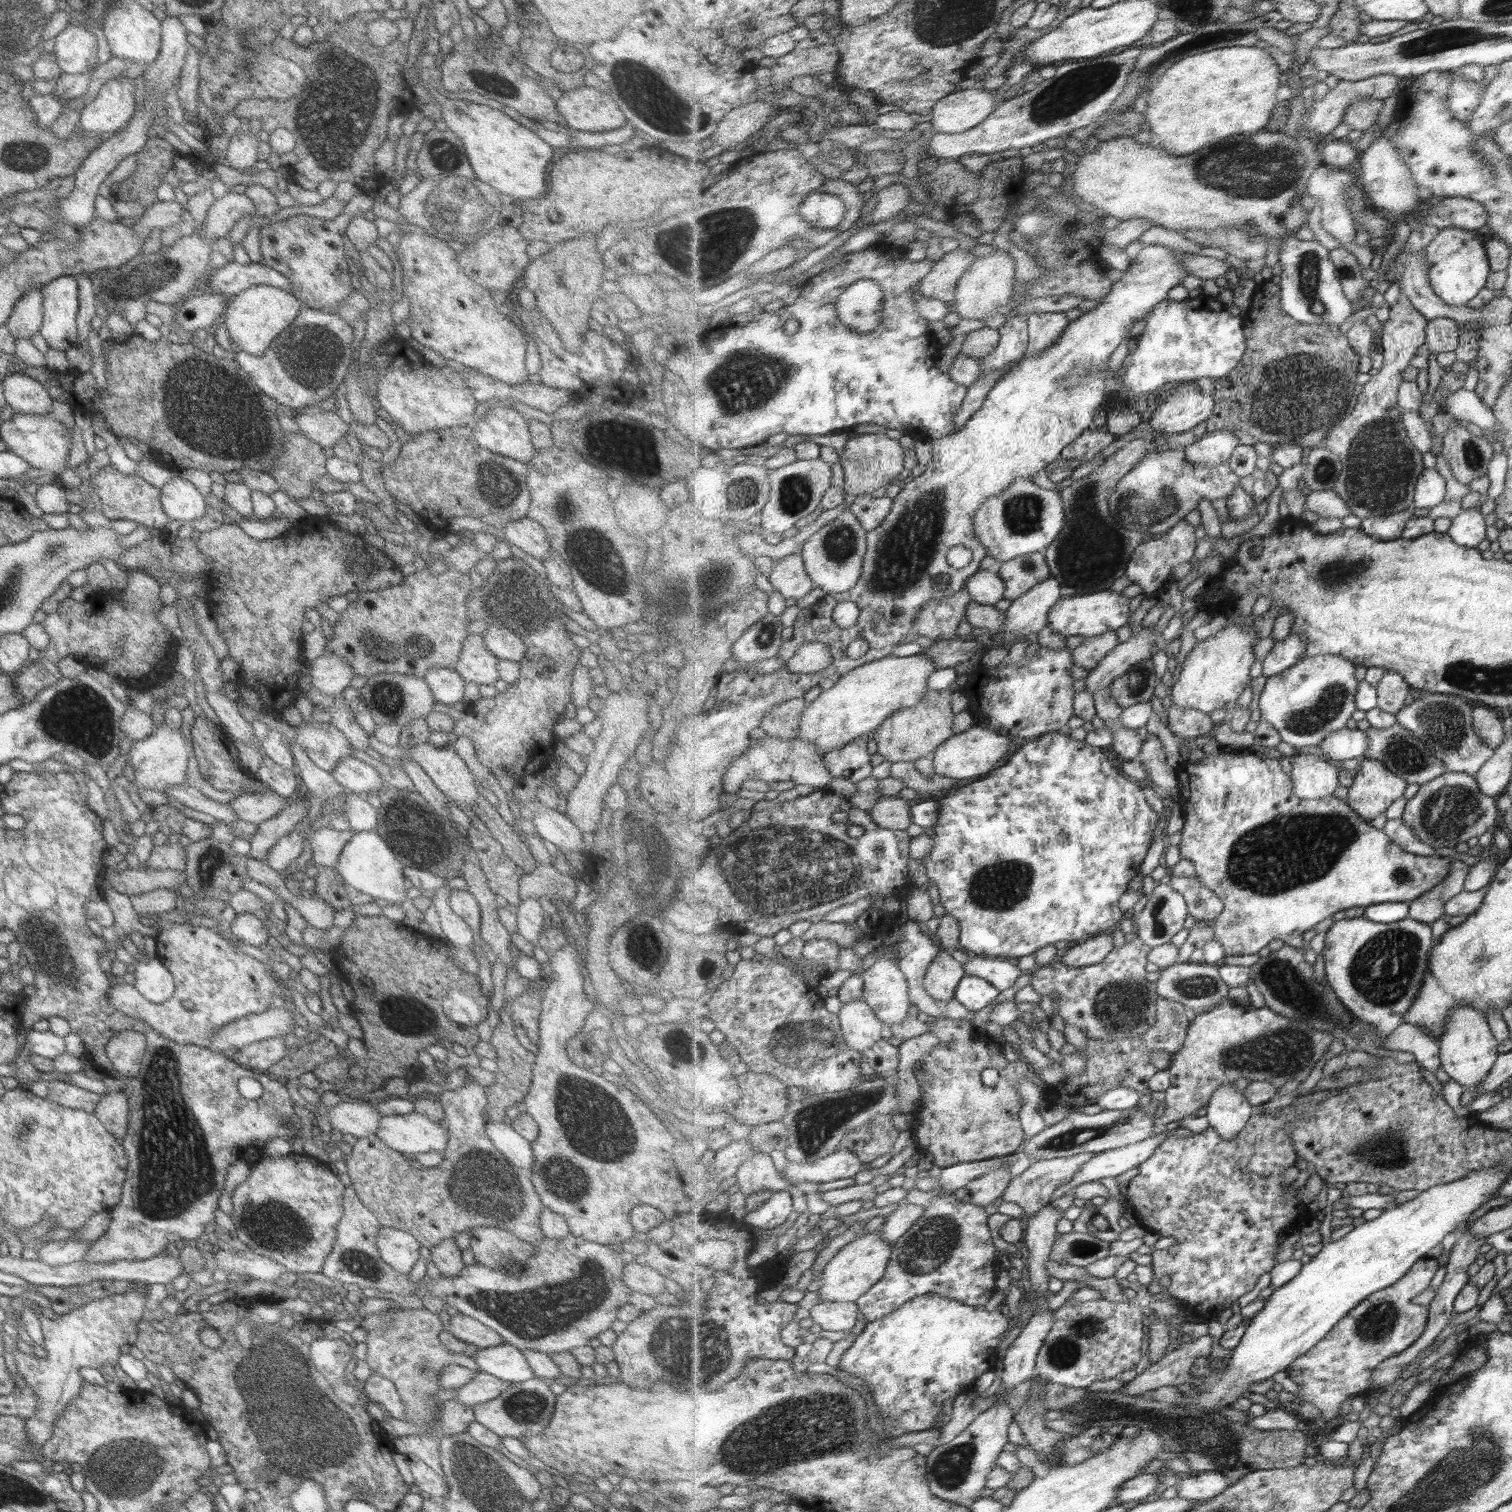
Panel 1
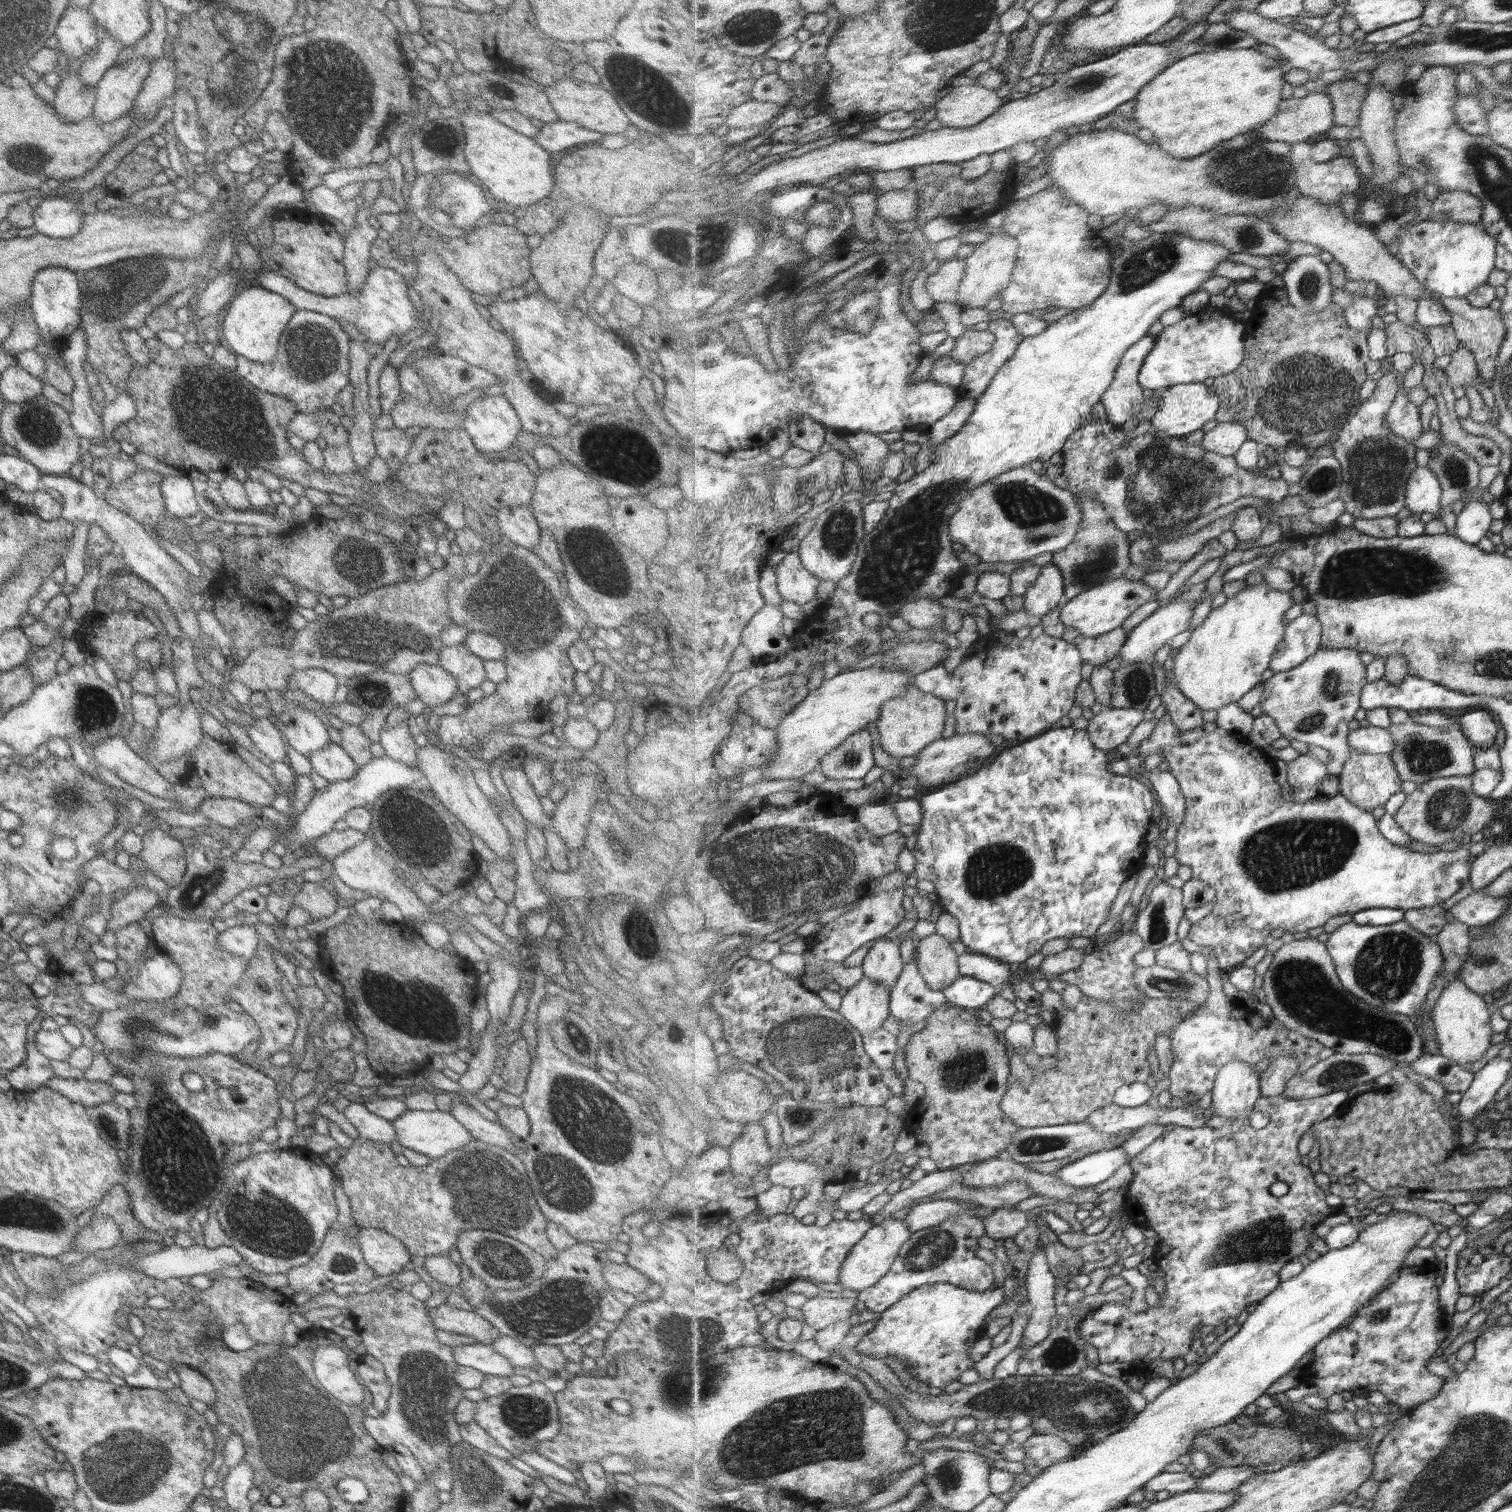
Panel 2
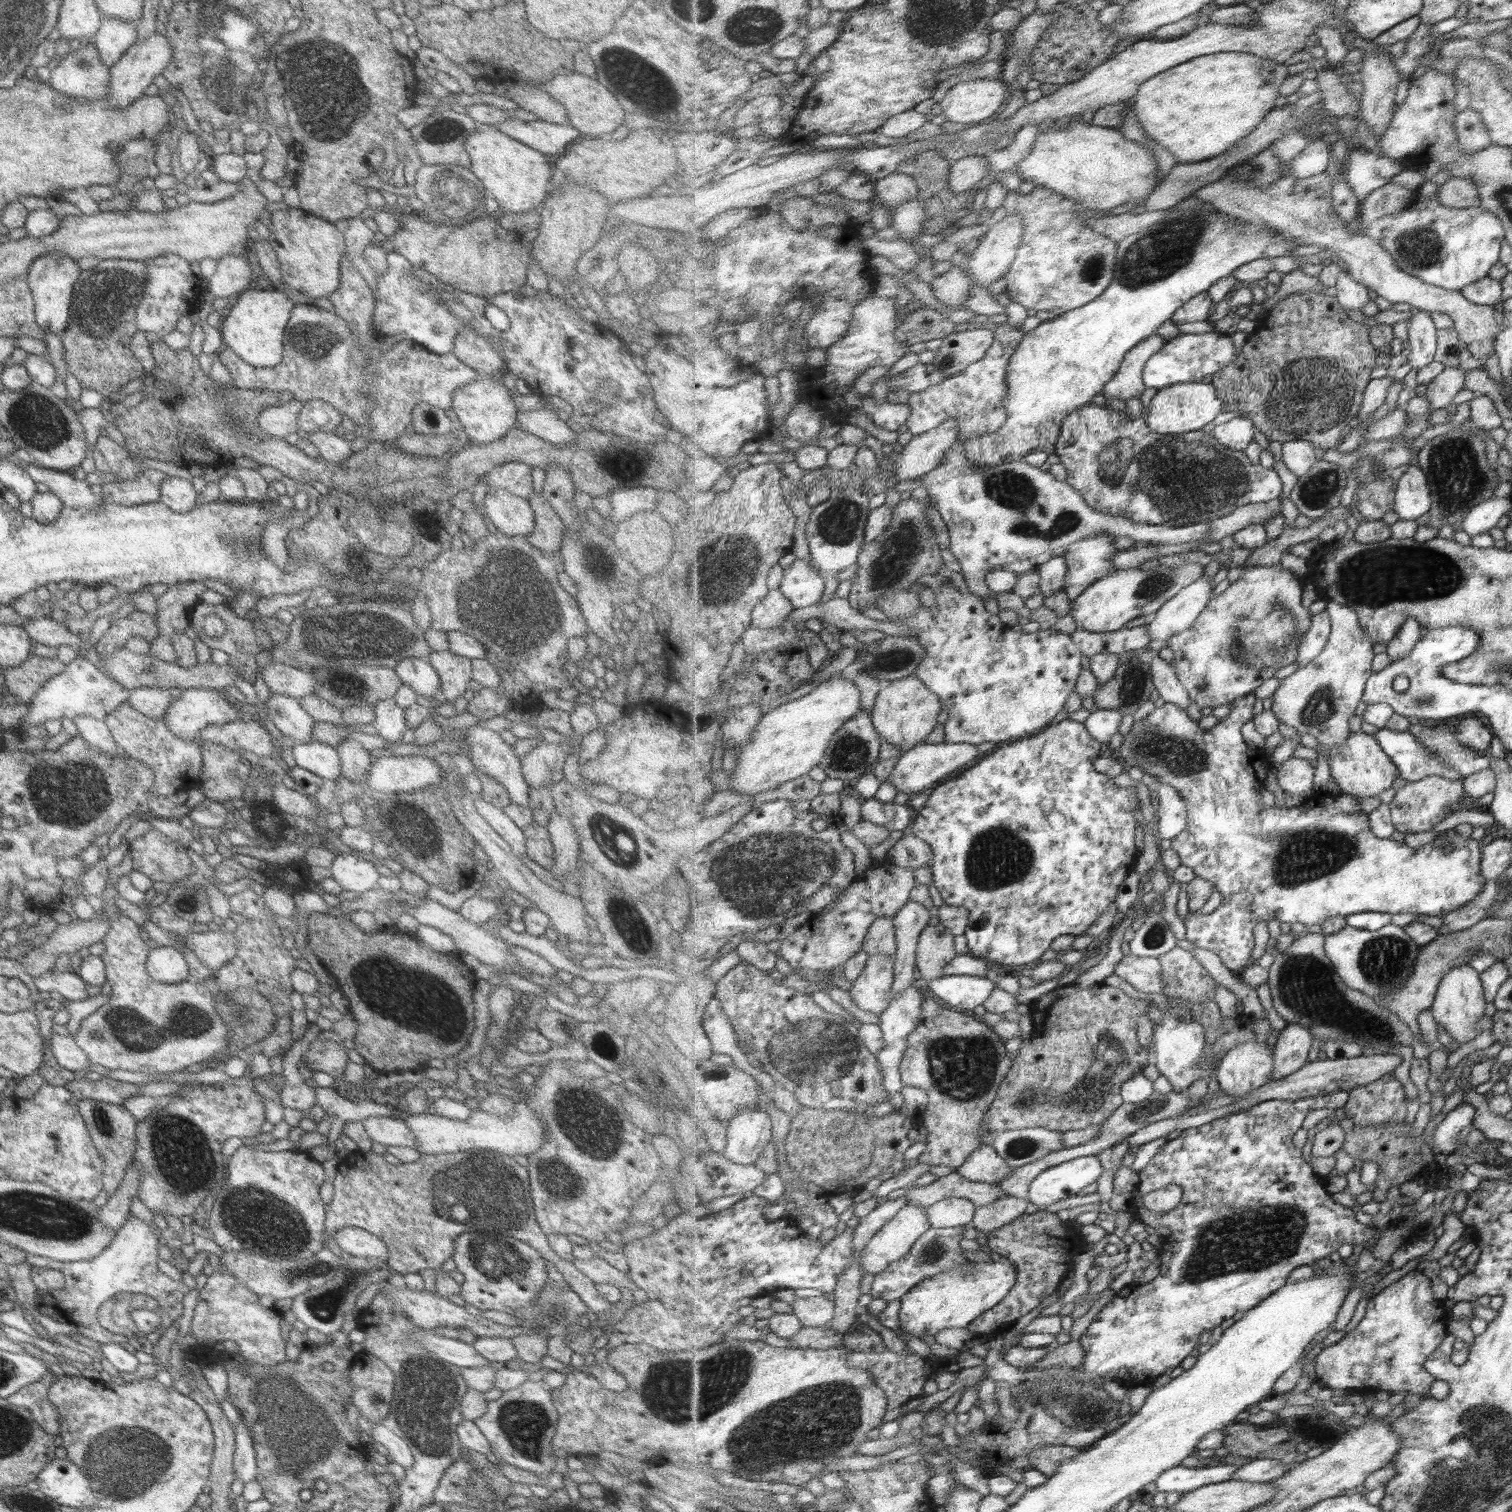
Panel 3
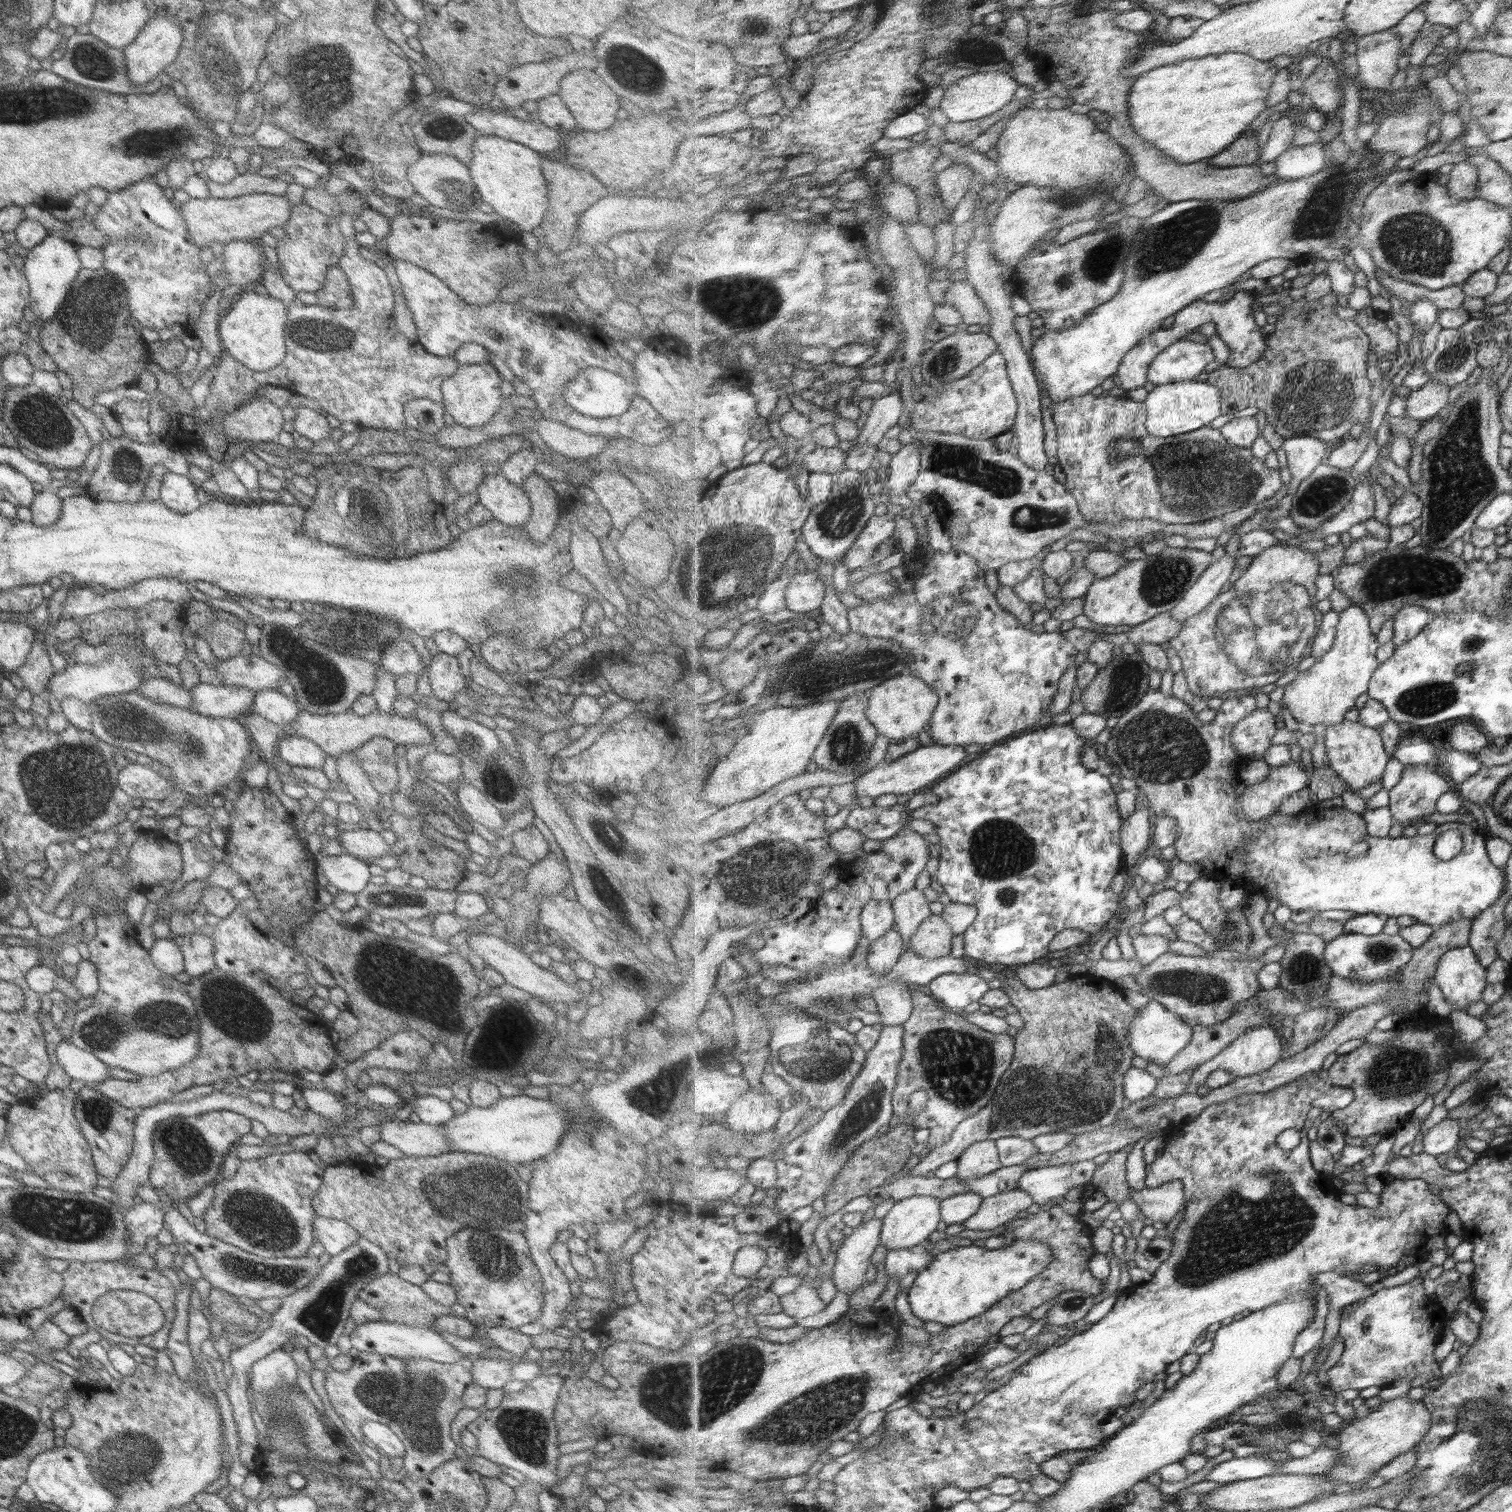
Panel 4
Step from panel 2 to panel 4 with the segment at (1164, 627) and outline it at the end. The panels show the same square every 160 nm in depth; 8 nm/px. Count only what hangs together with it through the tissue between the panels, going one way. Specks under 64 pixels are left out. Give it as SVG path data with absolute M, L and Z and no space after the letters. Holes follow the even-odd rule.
M1239 552L1231 557L1225 555L1217 559L1199 580L1184 594L1181 602L1170 610L1175 620L1185 620L1203 612L1223 592L1223 584L1233 574L1233 564L1239 557Z

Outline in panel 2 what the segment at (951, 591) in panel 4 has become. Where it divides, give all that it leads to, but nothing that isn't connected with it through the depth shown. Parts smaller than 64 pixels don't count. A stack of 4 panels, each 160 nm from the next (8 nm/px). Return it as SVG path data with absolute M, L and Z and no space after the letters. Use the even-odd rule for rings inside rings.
M993 631L981 640L977 639L969 648L963 661L953 670L945 670L940 664L931 670L914 675L913 685L920 690L933 694L943 701L955 700L956 734L1001 735L1003 739L1027 741L1046 734L1059 722L1067 717L1071 708L1076 706L1076 695L1083 682L1081 668L1084 660L1082 650L1075 643L1051 636L1045 632L1037 637L1019 639L1013 637L1007 645L997 643Z

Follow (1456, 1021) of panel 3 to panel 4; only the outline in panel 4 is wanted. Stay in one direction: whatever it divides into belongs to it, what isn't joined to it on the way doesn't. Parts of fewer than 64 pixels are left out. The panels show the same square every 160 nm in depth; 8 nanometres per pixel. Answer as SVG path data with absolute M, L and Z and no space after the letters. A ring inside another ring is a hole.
M1469 944L1452 948L1438 961L1434 982L1452 1010L1467 1010L1473 1002L1483 1001L1487 973Z

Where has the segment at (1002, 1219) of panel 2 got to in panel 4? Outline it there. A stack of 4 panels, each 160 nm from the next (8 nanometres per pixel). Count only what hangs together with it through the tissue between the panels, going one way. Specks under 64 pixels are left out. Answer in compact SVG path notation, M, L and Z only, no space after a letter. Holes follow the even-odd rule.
M1023 1190L1002 1193L983 1200L981 1209L963 1223L967 1230L992 1230L1016 1220L1019 1212L1033 1206L1033 1195Z

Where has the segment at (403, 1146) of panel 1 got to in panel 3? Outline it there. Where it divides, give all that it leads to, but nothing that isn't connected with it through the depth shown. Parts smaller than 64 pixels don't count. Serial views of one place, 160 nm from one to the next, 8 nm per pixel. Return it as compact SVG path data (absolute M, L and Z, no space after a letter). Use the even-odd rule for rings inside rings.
M515 1100L514 1105L514 1111L509 1116L487 1114L478 1108L471 1109L467 1120L459 1121L430 1113L402 1117L414 1138L414 1148L421 1154L442 1156L463 1150L495 1150L497 1154L505 1154L509 1158L515 1155L529 1156L539 1150L544 1128L525 1101Z

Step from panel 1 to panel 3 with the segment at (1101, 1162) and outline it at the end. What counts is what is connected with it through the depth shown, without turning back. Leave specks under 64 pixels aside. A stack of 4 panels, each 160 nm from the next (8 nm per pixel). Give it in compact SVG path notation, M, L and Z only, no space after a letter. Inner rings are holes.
M1098 1156L1082 1157L1045 1170L1037 1176L1029 1190L1028 1200L1039 1209L1076 1196L1083 1188L1095 1184L1103 1176Z

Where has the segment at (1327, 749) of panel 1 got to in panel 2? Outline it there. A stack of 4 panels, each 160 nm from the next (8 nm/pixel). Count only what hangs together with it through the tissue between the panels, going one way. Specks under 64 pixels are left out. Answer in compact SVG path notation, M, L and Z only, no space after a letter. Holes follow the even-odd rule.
M1373 726L1350 730L1349 747L1361 754L1387 754L1391 755L1395 748L1395 741L1389 733L1389 729Z

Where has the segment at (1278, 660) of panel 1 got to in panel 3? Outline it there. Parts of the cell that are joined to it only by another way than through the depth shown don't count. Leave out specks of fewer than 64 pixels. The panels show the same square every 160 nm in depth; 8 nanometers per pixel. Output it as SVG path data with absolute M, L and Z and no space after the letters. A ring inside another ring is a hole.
M1324 610L1312 616L1311 626L1302 634L1296 664L1299 666L1313 662L1327 646L1332 631L1332 618Z

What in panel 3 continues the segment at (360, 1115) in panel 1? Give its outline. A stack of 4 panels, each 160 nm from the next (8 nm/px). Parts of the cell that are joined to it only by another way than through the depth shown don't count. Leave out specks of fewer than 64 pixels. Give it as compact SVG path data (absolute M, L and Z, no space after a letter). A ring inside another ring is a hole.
M375 1116L362 1120L362 1126L371 1142L381 1146L406 1146L414 1148L414 1138L405 1126L402 1116Z

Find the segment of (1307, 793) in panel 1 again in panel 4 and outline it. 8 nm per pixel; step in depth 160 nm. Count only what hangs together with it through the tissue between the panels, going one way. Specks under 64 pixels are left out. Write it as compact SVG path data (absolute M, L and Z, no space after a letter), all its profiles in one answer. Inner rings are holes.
M1291 762L1280 767L1270 767L1267 778L1260 783L1246 787L1246 790L1238 798L1241 814L1247 816L1247 820L1263 820L1271 814L1279 812L1282 799L1293 796L1310 786L1310 777L1307 776L1307 768L1301 762Z

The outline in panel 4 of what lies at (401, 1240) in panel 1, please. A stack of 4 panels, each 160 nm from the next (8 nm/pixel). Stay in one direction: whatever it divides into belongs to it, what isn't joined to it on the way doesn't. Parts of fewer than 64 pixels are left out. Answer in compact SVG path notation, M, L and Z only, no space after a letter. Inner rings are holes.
M317 1214L313 1216L311 1234L313 1234L314 1242L321 1244L325 1254L329 1254L330 1257L345 1251L347 1247L355 1243L358 1236L357 1232L345 1222L322 1218Z

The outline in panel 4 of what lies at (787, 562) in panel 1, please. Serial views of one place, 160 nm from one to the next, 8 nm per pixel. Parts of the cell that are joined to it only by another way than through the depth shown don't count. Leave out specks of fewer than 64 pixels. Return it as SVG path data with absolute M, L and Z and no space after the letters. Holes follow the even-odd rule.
M799 571L787 584L786 603L793 612L809 612L820 608L825 598L825 584L817 573Z

